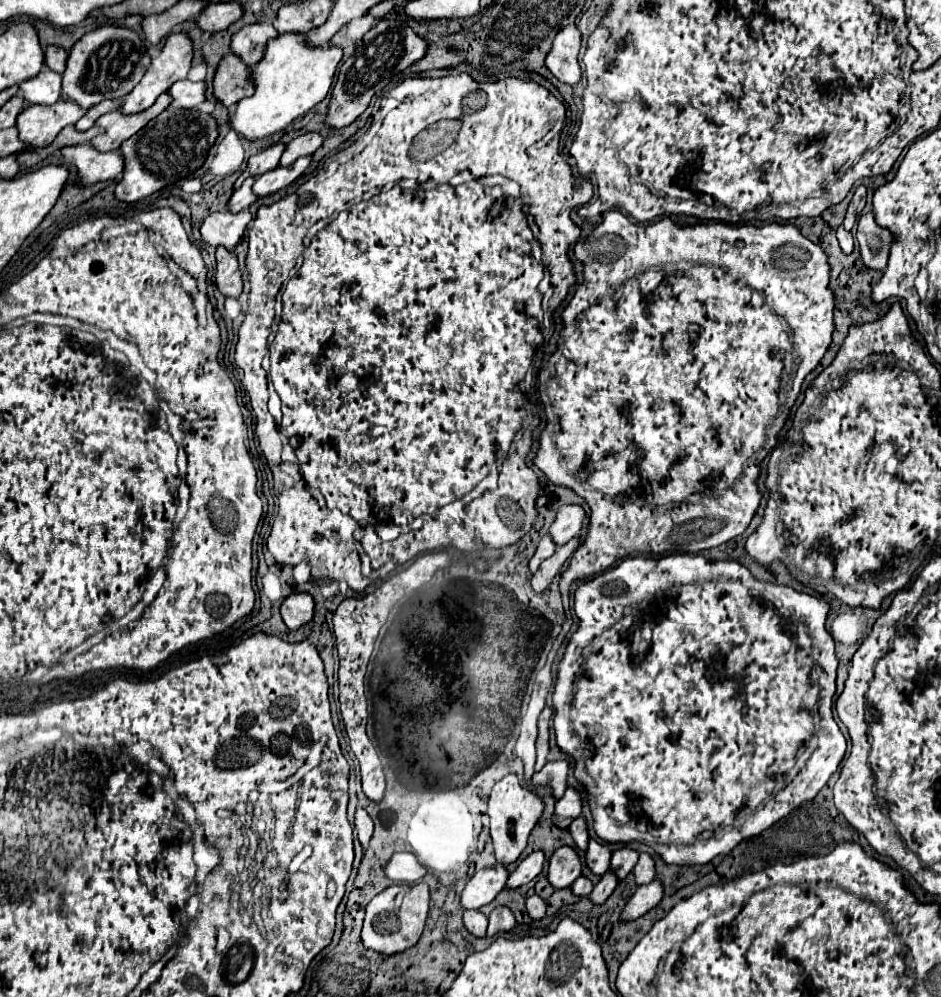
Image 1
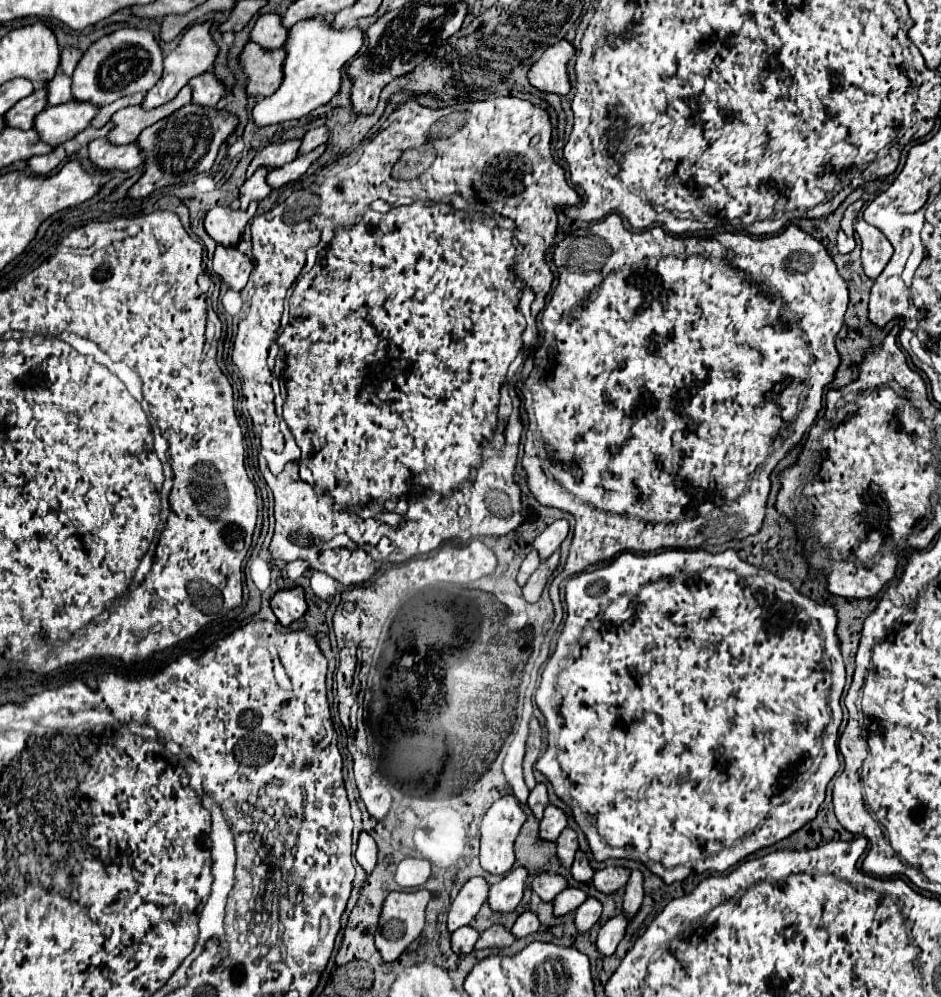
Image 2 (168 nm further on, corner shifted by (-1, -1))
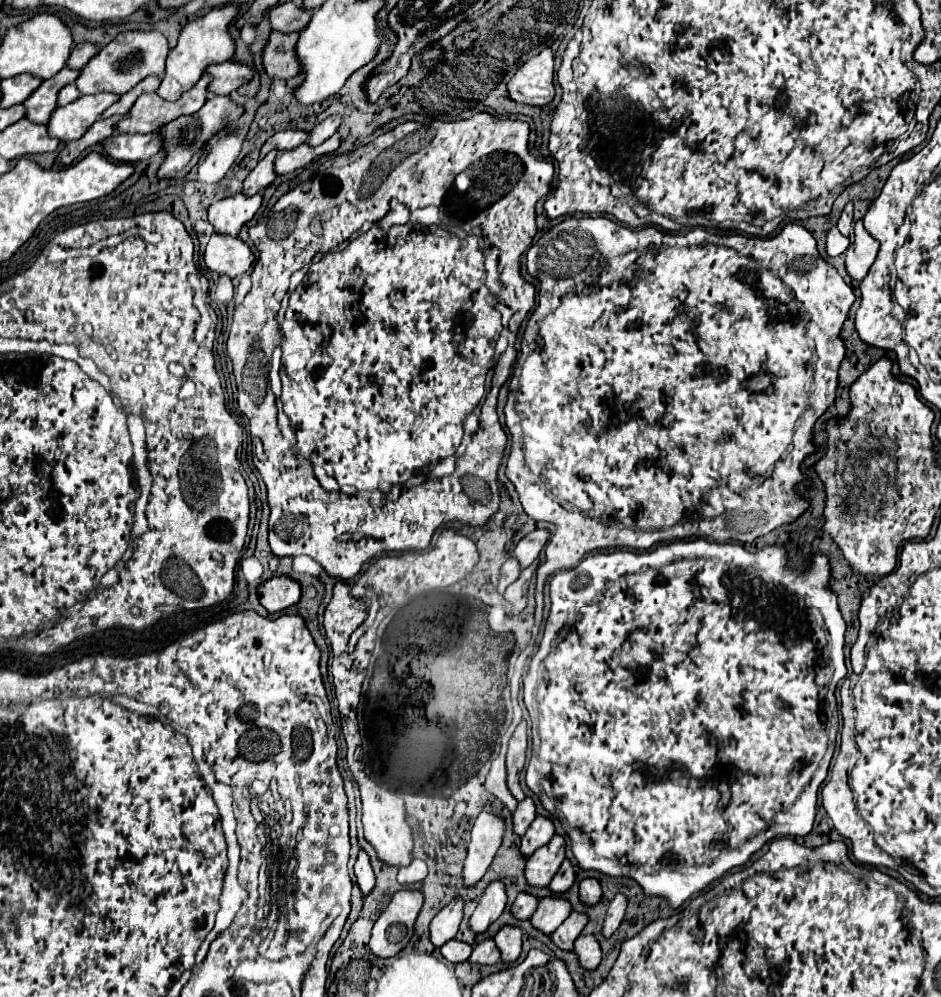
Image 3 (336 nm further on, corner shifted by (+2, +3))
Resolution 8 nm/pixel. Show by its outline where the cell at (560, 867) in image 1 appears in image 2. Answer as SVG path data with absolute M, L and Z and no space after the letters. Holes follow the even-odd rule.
M539 874L531 882L531 890L543 900L543 902L553 902L553 898L565 890L567 882L559 874Z

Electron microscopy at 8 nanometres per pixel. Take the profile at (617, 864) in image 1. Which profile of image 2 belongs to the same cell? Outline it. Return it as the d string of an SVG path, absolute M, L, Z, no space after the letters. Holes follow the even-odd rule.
M607 866L603 870L597 870L593 876L593 886L603 894L613 894L621 886L625 886L629 878L629 870L621 866Z

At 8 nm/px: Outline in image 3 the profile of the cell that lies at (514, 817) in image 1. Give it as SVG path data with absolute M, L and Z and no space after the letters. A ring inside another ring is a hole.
M482 812L476 818L462 872L466 886L476 884L486 874L498 848L502 846L504 830L506 830L506 818L502 818L500 814Z

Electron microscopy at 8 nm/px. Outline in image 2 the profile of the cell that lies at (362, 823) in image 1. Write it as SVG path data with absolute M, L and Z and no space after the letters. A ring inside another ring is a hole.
M361 832L361 836L359 836L357 850L355 850L355 860L359 862L359 866L367 874L371 874L375 864L377 864L377 844L375 844L375 840L367 832Z

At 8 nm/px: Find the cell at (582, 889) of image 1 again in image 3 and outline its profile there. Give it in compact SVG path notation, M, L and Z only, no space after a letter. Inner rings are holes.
M548 896L542 898L538 904L538 910L532 916L532 926L550 934L556 930L558 924L572 912L572 904L566 898L560 896Z

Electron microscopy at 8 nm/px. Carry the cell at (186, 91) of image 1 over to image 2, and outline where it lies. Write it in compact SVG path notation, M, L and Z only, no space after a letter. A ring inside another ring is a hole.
M213 72L195 76L189 82L189 86L193 88L193 102L197 102L201 106L215 106L227 94L225 84Z

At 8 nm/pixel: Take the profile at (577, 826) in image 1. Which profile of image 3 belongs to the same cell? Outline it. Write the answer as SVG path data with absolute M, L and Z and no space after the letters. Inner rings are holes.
M556 834L544 848L538 848L526 864L526 880L532 886L548 886L566 858L564 836Z

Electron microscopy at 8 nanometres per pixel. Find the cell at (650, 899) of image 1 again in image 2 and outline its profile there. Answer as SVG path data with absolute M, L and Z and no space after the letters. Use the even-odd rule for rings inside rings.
M619 914L619 916L607 920L607 922L601 926L601 930L599 930L599 934L597 934L597 940L595 940L595 946L597 946L599 954L611 956L611 954L615 952L617 944L621 942L621 938L623 938L623 934L625 934L627 924L629 924L629 920L627 920L623 914Z

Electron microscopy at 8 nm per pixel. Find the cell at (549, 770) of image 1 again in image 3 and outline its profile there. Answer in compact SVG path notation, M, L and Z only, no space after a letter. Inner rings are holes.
M528 796L528 798L524 798L520 804L518 804L518 808L514 810L514 832L518 834L518 836L522 836L526 830L528 830L528 826L534 822L534 818L536 818L536 804L534 804L534 800Z

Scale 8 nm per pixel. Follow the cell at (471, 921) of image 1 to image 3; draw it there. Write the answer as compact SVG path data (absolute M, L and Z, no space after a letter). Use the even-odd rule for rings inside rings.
M454 938L448 944L444 944L444 948L440 948L440 952L448 962L464 962L472 954L472 946L468 942Z

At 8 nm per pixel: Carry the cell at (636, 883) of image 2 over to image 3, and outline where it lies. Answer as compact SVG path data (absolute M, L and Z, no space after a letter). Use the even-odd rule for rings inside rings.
M616 894L608 906L608 914L606 914L604 930L602 930L604 936L610 936L620 926L620 922L624 920L624 914L626 914L626 906L628 906L628 898L624 894Z

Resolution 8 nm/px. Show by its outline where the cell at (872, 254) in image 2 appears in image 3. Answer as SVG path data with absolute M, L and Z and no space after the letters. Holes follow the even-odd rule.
M858 220L854 226L854 242L850 244L850 248L846 252L848 274L854 280L862 282L864 276L868 274L870 266L874 264L878 250L880 250L880 242L876 238L872 238L872 234L864 228L862 220Z

